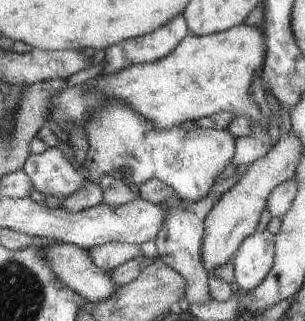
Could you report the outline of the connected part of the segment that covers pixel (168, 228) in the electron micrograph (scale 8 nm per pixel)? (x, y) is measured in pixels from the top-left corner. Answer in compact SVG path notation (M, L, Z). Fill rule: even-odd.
M239 165L228 176L217 178L213 188L199 201L182 200L174 195L159 202L159 206L163 208L163 218L161 218L161 226L159 226L153 242L157 247L158 258L185 280L186 290L183 299L187 303L197 302L197 304L201 304L205 300L210 300L209 294L207 294L209 273L203 269L199 256L199 252L201 252L201 236L203 236L204 228L203 220L220 196L237 183L240 176L245 174L247 167L247 165Z

